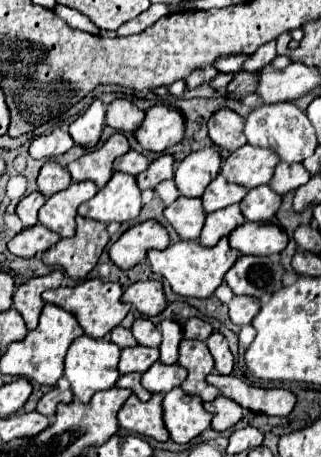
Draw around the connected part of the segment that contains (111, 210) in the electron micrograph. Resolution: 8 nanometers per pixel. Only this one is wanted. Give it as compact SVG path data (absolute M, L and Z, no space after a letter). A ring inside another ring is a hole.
M114 172L98 194L78 208L78 214L104 224L134 220L140 214L140 188L132 174Z

